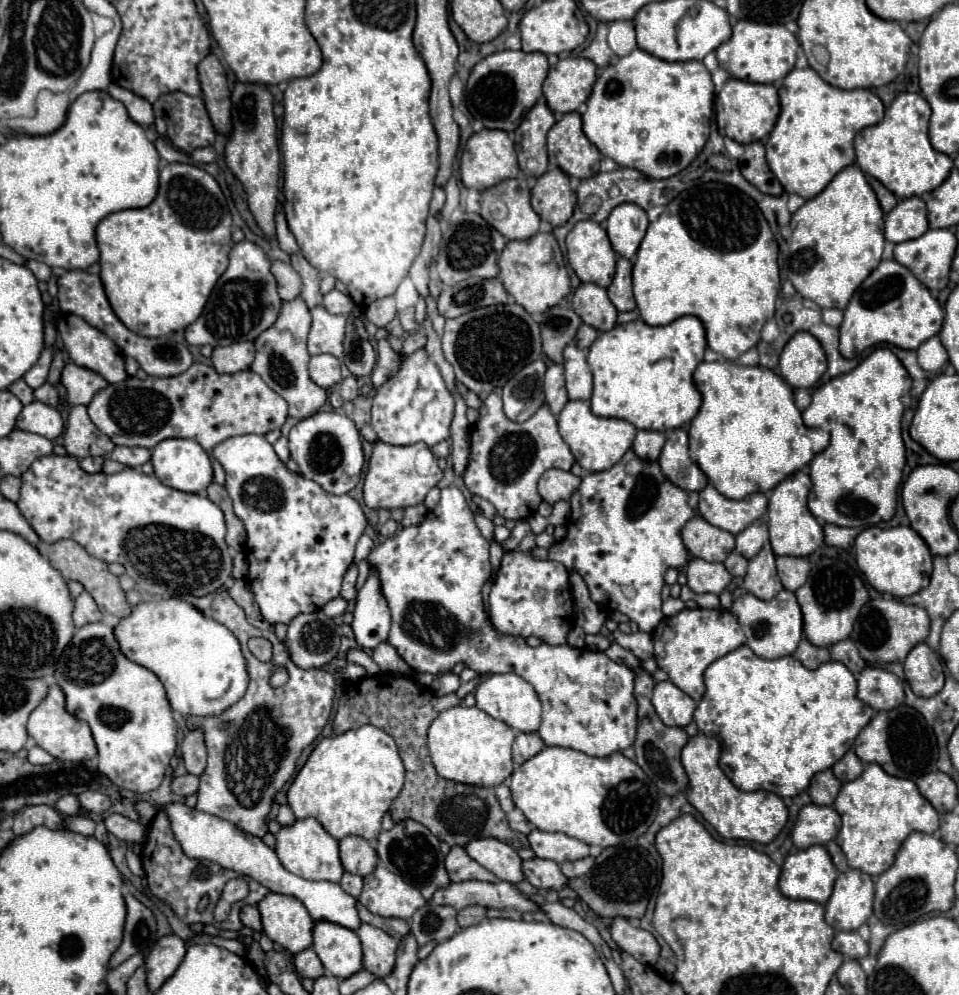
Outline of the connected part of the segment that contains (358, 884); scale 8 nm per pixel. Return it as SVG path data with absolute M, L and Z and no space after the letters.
M344 873L342 879L340 879L340 887L352 895L352 897L358 897L360 891L362 891L362 877L360 875L352 875L352 873Z

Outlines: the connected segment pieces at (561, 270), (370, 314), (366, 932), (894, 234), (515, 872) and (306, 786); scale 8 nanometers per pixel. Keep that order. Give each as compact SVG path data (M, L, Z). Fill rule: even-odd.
M538 233L524 241L508 241L498 259L498 267L506 291L530 313L544 313L570 293L568 269L564 267L562 251L552 233Z
M384 297L370 303L364 311L366 319L372 321L376 327L386 327L396 317L396 301L394 297Z
M362 923L356 929L356 935L362 943L362 951L364 951L364 969L368 969L370 973L384 977L392 971L394 961L396 961L396 947L398 941L392 935L386 935L386 931L372 927L368 923Z
M920 197L902 199L890 213L886 213L884 237L890 243L902 243L916 239L928 231L926 203Z
M472 839L466 843L466 853L478 861L482 867L492 871L498 879L508 883L518 883L522 875L522 859L516 855L516 849L500 839Z
M362 725L318 741L288 789L288 805L296 819L318 819L334 839L358 835L374 841L382 831L382 817L402 785L404 765L394 739L374 725Z

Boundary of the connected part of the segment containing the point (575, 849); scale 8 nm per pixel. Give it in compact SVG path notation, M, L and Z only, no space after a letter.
M534 829L528 835L528 843L536 857L552 859L556 863L576 861L576 859L584 859L590 855L588 853L590 847L584 841L578 841L564 833L546 833L546 831Z

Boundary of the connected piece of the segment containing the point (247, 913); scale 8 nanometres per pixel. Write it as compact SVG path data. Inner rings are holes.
M244 905L242 911L240 911L240 919L246 927L254 929L254 931L262 931L262 923L260 923L260 913L256 907L252 905Z

